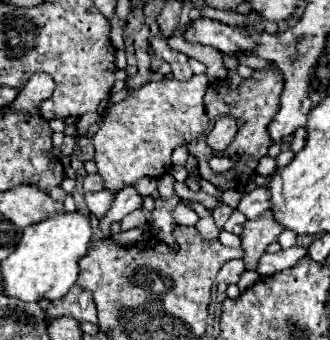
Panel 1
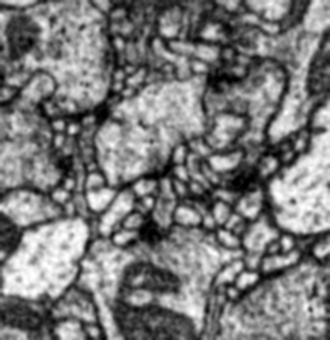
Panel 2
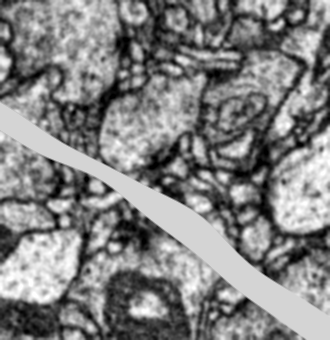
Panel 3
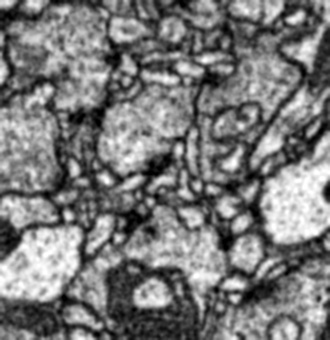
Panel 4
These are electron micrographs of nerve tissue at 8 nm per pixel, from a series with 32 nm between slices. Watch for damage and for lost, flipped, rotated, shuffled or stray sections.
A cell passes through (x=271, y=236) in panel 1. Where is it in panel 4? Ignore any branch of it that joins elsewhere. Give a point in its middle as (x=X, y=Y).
(x=246, y=253)

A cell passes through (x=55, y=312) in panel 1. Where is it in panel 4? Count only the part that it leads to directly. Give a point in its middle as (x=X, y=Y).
(x=74, y=314)

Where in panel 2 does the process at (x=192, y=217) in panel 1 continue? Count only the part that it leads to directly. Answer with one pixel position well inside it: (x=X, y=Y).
(x=185, y=215)

